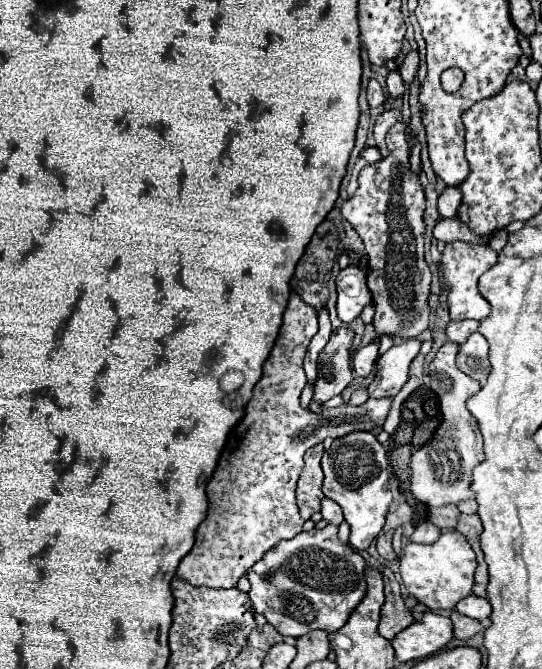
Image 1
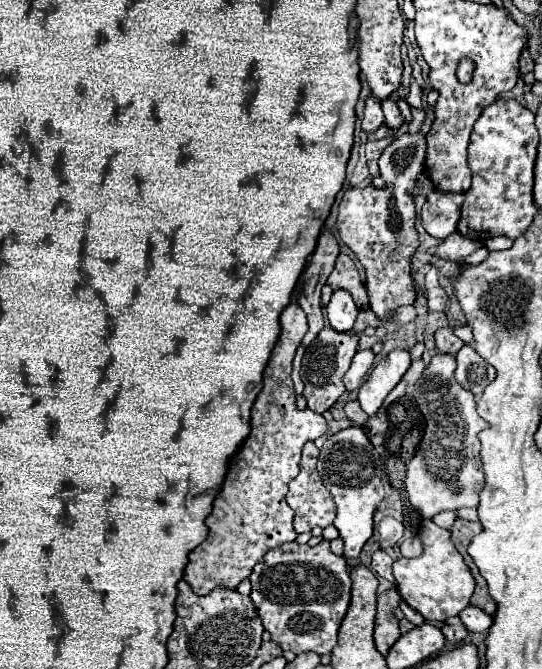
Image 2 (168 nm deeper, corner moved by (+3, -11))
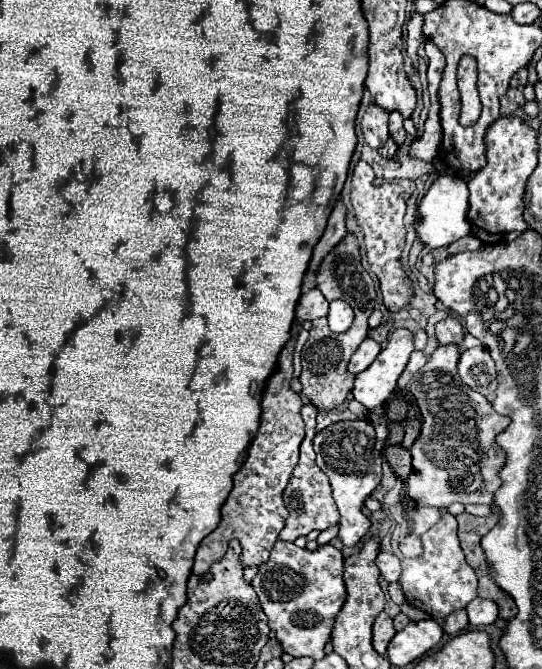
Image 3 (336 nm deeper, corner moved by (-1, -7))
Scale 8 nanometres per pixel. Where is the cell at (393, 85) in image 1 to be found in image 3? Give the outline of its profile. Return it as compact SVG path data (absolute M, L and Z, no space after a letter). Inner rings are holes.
M397 112L389 114L389 134L391 134L391 138L395 140L397 148L401 148L407 134L405 134L405 130L403 130L403 120L401 120L401 116L397 116Z

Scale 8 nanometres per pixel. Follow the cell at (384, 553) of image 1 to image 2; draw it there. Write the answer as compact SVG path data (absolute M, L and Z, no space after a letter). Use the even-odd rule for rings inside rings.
M377 550L375 554L373 554L373 562L371 562L371 568L381 576L381 578L385 578L385 580L389 580L389 582L393 582L393 572L391 572L391 564L393 564L393 558L387 554L387 552L383 552L383 550Z

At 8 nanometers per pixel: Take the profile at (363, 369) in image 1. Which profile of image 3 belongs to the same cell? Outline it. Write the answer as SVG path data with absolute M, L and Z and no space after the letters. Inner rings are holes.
M367 338L365 342L361 342L361 346L359 346L359 348L355 350L355 354L351 356L349 372L351 372L351 374L363 372L363 370L377 358L379 352L381 352L381 344L375 342L373 338Z

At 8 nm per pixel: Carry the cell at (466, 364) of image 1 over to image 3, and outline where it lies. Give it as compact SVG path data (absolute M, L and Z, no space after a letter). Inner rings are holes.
M479 346L465 350L459 360L459 376L475 392L481 392L489 400L493 398L497 390L497 370L487 348Z

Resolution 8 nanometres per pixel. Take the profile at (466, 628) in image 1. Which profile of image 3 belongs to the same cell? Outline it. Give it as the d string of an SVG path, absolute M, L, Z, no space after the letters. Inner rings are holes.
M455 610L455 612L451 612L451 614L445 618L443 630L445 630L447 634L459 634L459 632L465 630L467 626L469 626L467 612L465 612L465 610Z

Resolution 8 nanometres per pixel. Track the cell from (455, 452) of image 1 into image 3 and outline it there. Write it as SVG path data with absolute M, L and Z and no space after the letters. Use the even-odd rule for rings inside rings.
M439 346L427 364L413 376L411 380L411 394L417 400L417 406L423 414L421 434L413 442L411 456L413 456L413 470L407 478L409 496L421 506L433 508L447 508L453 502L461 504L491 504L495 490L501 486L499 472L505 466L505 450L495 442L497 434L501 434L511 420L501 416L493 410L489 400L477 392L473 392L463 380L457 376L457 360L461 356L459 346Z

